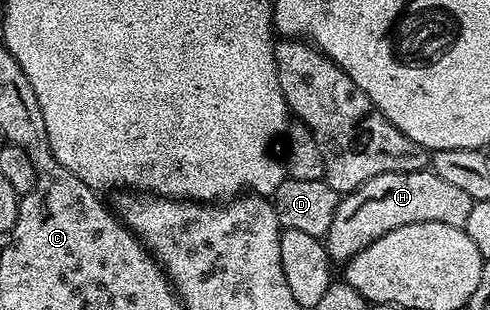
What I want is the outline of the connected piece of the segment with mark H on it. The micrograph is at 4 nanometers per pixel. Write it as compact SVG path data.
M427 169L412 173L377 175L377 179L361 183L361 187L357 187L340 200L325 238L327 253L332 262L345 263L350 257L369 247L369 243L381 239L381 235L397 227L405 227L409 223L449 223L466 226L472 204L466 191L460 191L455 185L441 179L441 175Z

